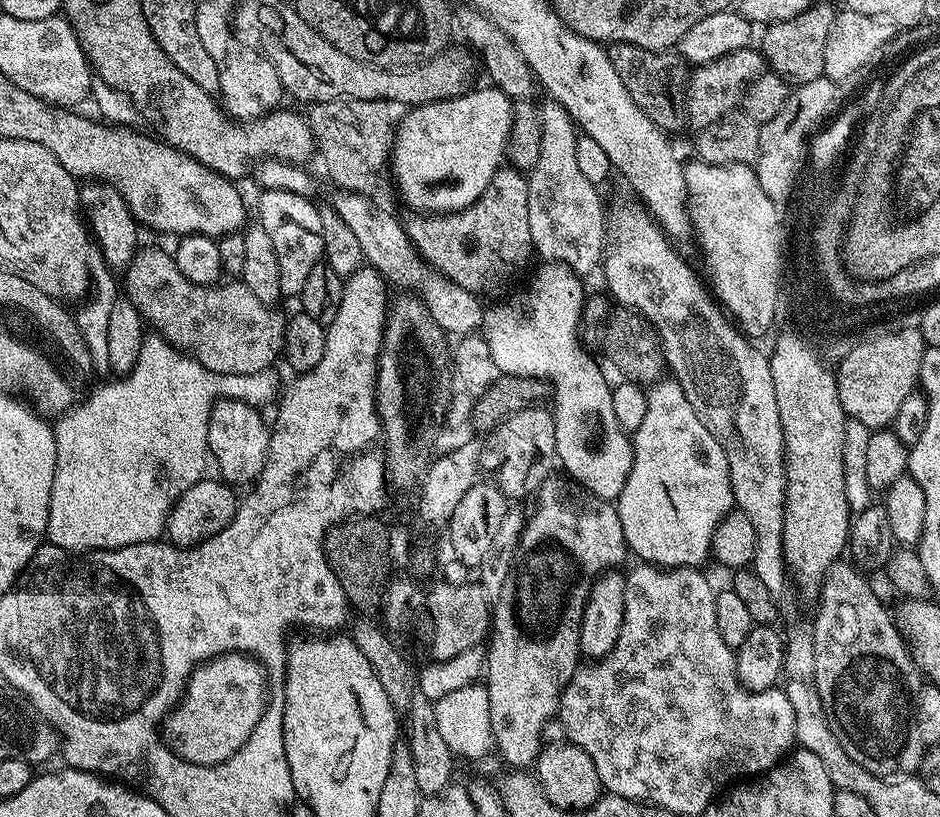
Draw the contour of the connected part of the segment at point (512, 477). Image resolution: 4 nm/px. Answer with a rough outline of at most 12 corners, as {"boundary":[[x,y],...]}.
{"boundary":[[518,410],[487,433],[483,475],[531,497],[557,467],[556,417]]}

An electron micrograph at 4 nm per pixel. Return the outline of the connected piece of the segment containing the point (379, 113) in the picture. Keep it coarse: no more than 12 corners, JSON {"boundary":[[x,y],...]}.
{"boundary":[[393,105],[307,109],[318,156],[342,192],[371,193],[390,160]]}

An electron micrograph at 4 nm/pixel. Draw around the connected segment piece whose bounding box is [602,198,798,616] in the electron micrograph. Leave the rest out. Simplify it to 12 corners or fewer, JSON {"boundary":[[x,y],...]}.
{"boundary":[[635,198],[602,271],[724,446],[751,571],[788,616],[784,435],[751,348]]}

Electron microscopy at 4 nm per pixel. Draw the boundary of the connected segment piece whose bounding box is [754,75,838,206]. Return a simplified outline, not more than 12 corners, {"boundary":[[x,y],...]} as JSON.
{"boundary":[[825,75],[797,84],[760,125],[754,167],[766,198],[791,198],[810,137],[838,104]]}

